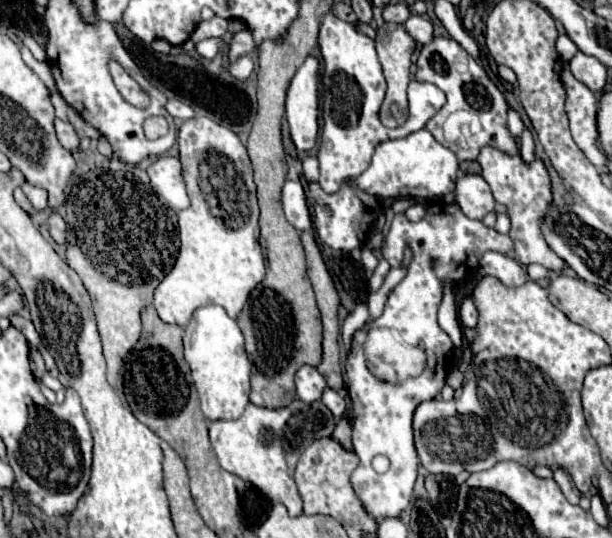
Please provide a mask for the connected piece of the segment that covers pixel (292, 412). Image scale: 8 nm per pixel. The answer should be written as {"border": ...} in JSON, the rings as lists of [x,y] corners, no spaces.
{"border":[[[295,399],[289,407],[275,411],[249,403],[239,419],[211,421],[209,437],[225,471],[241,477],[247,483],[253,483],[273,503],[283,503],[291,517],[297,517],[303,513],[301,495],[293,481],[297,459],[313,441],[331,437],[333,429],[335,419],[321,401],[305,403],[301,399]]]}

